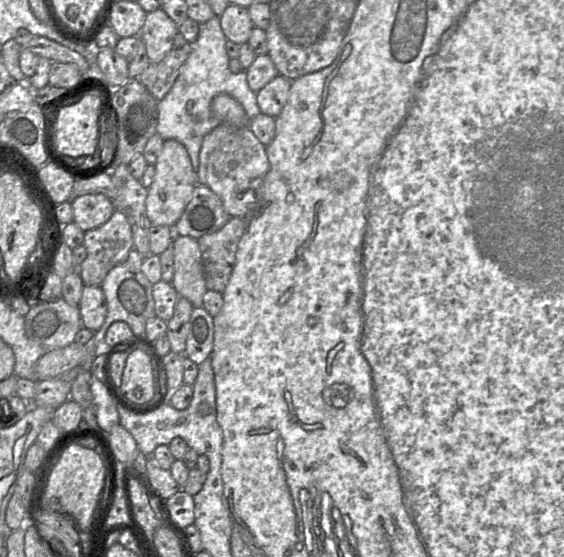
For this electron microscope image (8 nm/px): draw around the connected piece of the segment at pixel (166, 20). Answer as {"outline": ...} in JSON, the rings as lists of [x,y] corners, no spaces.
{"outline":[[[163,9],[148,12],[139,33],[139,38],[146,46],[146,53],[151,63],[160,62],[173,49],[173,38],[178,32],[178,25]]]}

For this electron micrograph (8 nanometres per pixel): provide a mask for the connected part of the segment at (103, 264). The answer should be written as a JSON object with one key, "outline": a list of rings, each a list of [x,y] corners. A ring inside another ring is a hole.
{"outline":[[[115,210],[106,223],[84,232],[83,246],[86,258],[78,273],[85,286],[100,286],[108,272],[124,262],[134,248],[126,216]]]}

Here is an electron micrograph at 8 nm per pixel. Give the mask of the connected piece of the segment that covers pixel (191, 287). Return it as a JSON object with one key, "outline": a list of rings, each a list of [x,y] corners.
{"outline":[[[174,233],[173,261],[171,284],[177,294],[186,298],[193,307],[202,306],[203,296],[208,289],[197,239]]]}

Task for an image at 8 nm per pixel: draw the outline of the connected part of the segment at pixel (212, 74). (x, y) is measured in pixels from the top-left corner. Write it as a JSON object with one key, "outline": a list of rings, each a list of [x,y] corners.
{"outline":[[[213,16],[205,23],[200,23],[198,38],[191,44],[191,52],[179,70],[179,74],[168,93],[158,101],[158,123],[156,133],[163,139],[173,139],[184,145],[186,148],[192,168],[196,173],[199,167],[199,152],[204,137],[214,128],[221,124],[211,112],[211,102],[215,96],[226,93],[235,98],[244,108],[250,119],[261,113],[256,99],[256,93],[253,92],[247,83],[246,71],[239,74],[232,73],[228,68],[228,57],[225,50],[227,39],[220,26],[219,16]]]}

